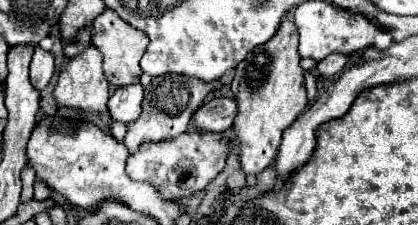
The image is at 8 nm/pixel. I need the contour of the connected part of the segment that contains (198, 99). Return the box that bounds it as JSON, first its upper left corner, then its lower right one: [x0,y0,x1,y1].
[125,75,221,153]

